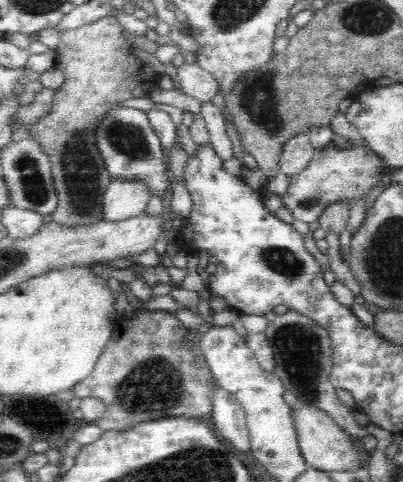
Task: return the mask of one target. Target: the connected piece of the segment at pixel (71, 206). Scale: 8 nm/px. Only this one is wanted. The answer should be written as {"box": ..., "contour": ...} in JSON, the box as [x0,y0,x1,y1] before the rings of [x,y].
{"box":[29,16,160,225],"contour":[[[114,16],[97,19],[94,23],[83,25],[75,30],[66,30],[60,33],[58,49],[56,51],[55,68],[64,74],[64,83],[55,89],[51,109],[38,121],[30,125],[29,133],[42,151],[50,158],[53,182],[58,194],[59,204],[52,214],[52,219],[62,225],[92,225],[102,219],[102,199],[111,175],[105,166],[104,158],[100,155],[97,146],[97,125],[104,117],[120,109],[119,103],[138,97],[150,97],[150,93],[130,93],[130,87],[134,83],[134,89],[138,89],[140,83],[152,83],[157,85],[160,75],[148,65],[142,65],[135,52],[128,49],[128,44],[122,35],[123,27]]]}

